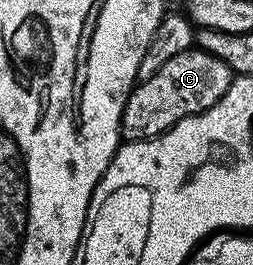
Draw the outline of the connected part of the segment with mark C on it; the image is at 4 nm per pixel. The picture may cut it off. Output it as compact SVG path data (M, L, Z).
M193 48L170 56L150 80L139 80L126 100L120 133L124 142L141 142L165 134L178 120L206 112L226 96L234 75L228 65L210 52Z

